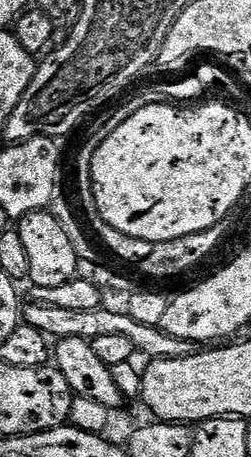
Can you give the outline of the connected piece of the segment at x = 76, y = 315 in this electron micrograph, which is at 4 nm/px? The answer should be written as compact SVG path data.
M30 305L27 309L25 306L21 310L20 317L25 324L36 327L40 332L46 334L47 338L82 339L92 342L100 336L118 335L130 340L139 354L147 353L147 358L159 359L175 356L176 342L173 337L169 337L168 334L162 332L161 328L142 326L140 323L134 322L125 312L113 313L112 310L106 309L107 307L89 309L89 311L68 311L67 309L38 305Z

